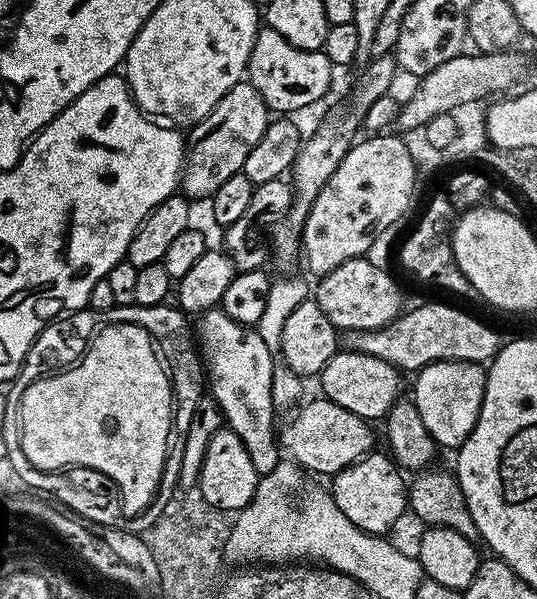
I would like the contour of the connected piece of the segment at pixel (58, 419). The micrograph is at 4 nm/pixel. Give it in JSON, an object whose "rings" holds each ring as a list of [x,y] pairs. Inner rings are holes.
{"rings":[[[125,320],[119,323],[103,325],[93,333],[80,358],[74,383],[35,381],[26,388],[20,399],[18,431],[23,454],[32,467],[53,473],[79,467],[106,474],[119,490],[124,516],[132,518],[145,513],[161,480],[173,427],[171,404],[174,386],[149,332]]]}

